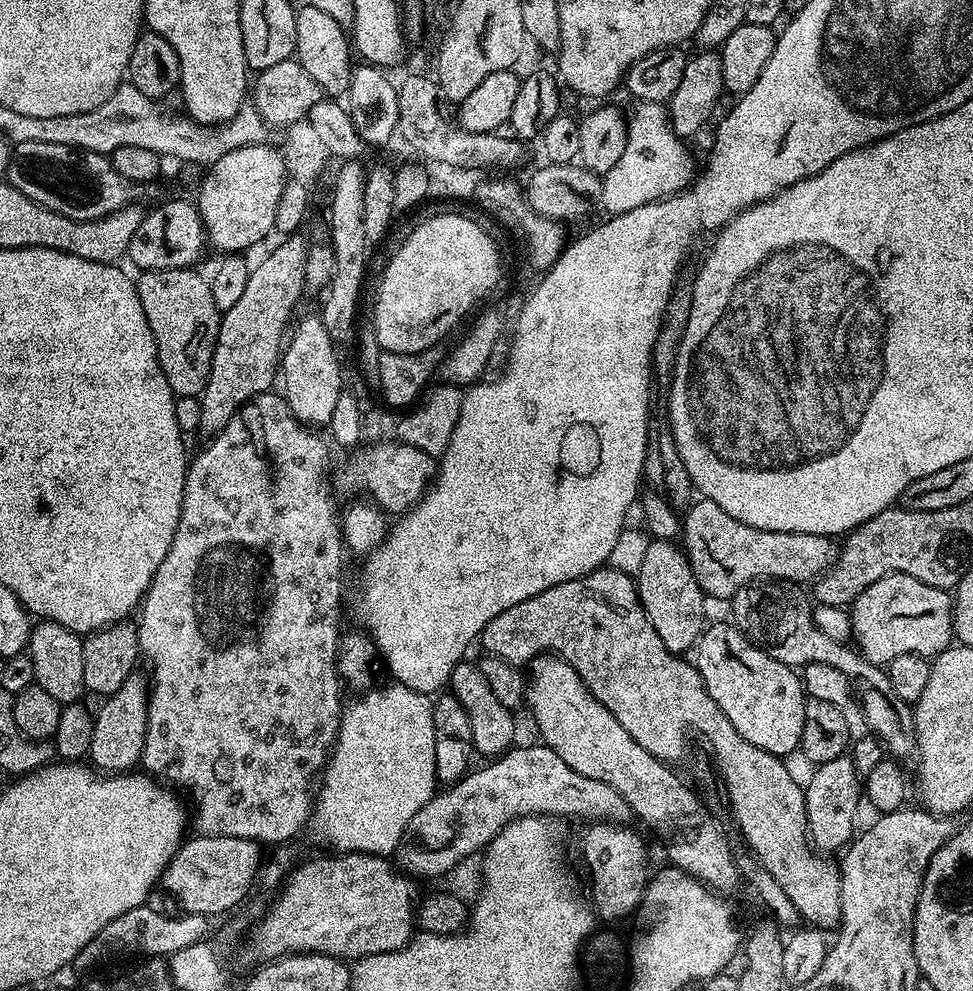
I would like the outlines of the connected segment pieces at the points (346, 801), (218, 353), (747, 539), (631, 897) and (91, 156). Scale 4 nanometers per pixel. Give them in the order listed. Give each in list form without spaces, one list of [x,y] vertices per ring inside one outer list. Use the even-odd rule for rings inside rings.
[[[388,682],[385,688],[375,688],[357,695],[360,697],[341,711],[336,747],[322,769],[322,779],[314,796],[310,828],[312,826],[313,834],[328,847],[325,849],[336,854],[371,852],[373,856],[387,857],[395,853],[408,822],[438,792],[434,766],[433,697],[395,682]]]
[[[288,234],[281,240],[284,241],[260,265],[252,268],[250,282],[246,282],[246,291],[243,292],[242,298],[238,298],[238,302],[234,302],[234,306],[230,306],[230,310],[226,310],[221,315],[216,349],[210,366],[210,378],[206,382],[204,391],[198,397],[202,406],[200,426],[205,433],[207,431],[208,434],[220,432],[226,426],[226,422],[230,422],[230,418],[234,418],[236,411],[247,400],[269,391],[275,380],[277,383],[286,333],[294,320],[292,311],[295,310],[296,303],[300,300],[300,294],[306,290],[304,267],[310,247],[310,240],[307,240],[304,234]]]
[[[703,498],[683,513],[682,548],[705,597],[717,596],[724,602],[731,601],[740,588],[765,578],[801,586],[807,585],[807,580],[815,582],[831,568],[838,555],[833,537],[758,530],[746,526],[746,522],[738,522],[738,518],[730,518],[718,502]]]
[[[592,822],[580,840],[580,852],[584,855],[584,864],[588,867],[588,876],[592,879],[592,896],[590,904],[595,915],[604,920],[620,920],[623,916],[631,917],[640,906],[650,879],[648,872],[648,848],[644,840],[632,829],[632,826],[621,826],[607,822]]]
[[[22,142],[12,148],[12,157],[8,160],[7,183],[13,184],[18,190],[22,190],[22,194],[26,194],[26,198],[34,198],[34,202],[38,202],[42,206],[46,206],[50,210],[54,210],[58,214],[62,214],[66,218],[74,218],[75,220],[97,220],[103,216],[108,216],[111,212],[122,210],[127,204],[133,203],[137,199],[137,185],[132,184],[126,178],[122,178],[122,174],[114,174],[112,169],[112,161],[103,152],[91,152],[90,150],[82,150],[81,148],[71,148],[70,146],[54,146],[54,142]]]

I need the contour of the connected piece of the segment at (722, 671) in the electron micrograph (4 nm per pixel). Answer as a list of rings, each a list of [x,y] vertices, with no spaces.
[[[731,622],[709,623],[700,633],[695,652],[694,663],[704,689],[746,742],[754,742],[754,746],[781,758],[799,749],[806,693],[793,669],[770,658]]]

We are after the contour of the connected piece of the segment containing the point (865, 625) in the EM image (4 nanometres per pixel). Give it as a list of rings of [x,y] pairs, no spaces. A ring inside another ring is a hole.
[[[894,574],[866,586],[850,605],[852,640],[860,655],[871,664],[886,666],[898,654],[918,654],[935,658],[954,640],[952,606],[954,600],[945,589],[926,586],[918,578]]]

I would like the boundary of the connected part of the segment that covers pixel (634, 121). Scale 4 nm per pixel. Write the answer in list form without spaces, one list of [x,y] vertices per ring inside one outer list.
[[[664,104],[635,105],[632,117],[627,117],[626,146],[610,171],[603,173],[600,204],[608,214],[634,210],[655,200],[662,200],[684,191],[694,179],[692,156],[683,139],[674,134],[672,121]]]

